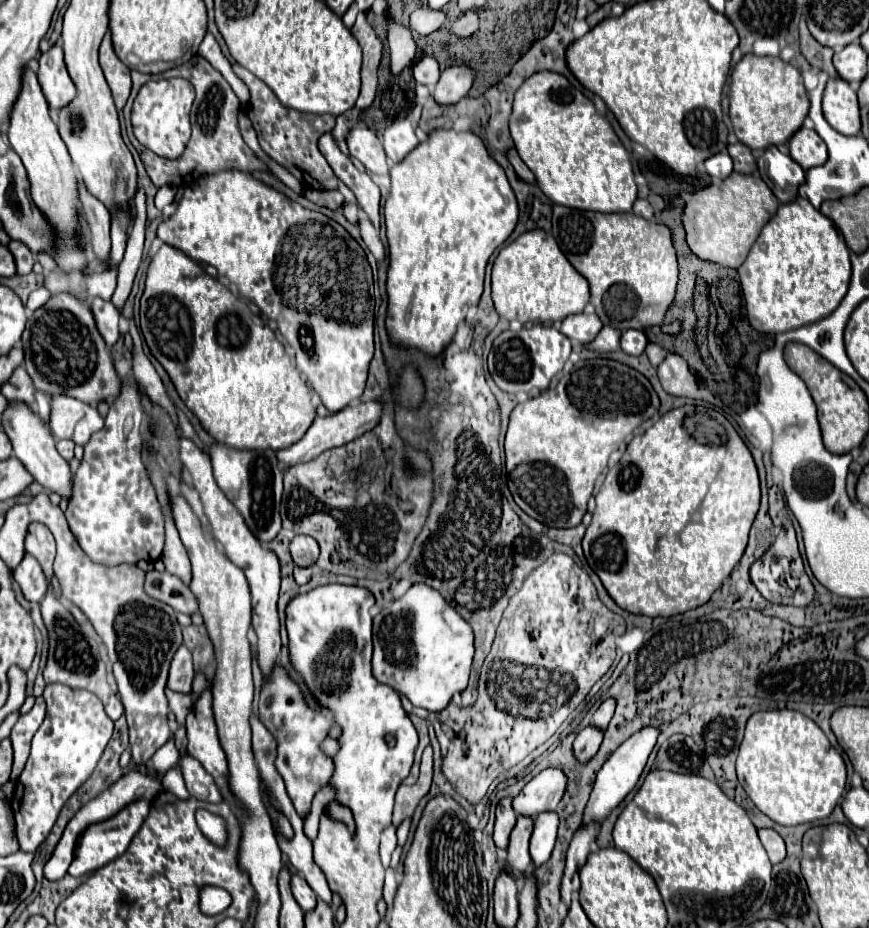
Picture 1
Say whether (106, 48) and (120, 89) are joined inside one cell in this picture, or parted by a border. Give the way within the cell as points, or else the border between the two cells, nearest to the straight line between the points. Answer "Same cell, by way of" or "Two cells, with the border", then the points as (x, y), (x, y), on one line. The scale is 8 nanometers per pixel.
Same cell, by way of (107, 69)

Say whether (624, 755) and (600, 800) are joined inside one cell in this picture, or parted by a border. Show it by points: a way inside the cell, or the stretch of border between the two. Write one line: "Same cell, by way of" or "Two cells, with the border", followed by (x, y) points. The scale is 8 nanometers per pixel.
Same cell, by way of (609, 777)

